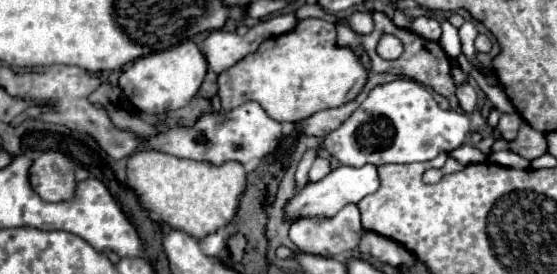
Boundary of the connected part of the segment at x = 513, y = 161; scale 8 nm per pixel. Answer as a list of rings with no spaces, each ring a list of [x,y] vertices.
[[[498,151],[490,155],[492,163],[500,163],[502,167],[512,167],[512,169],[526,169],[530,165],[528,159],[512,153],[512,151]]]

